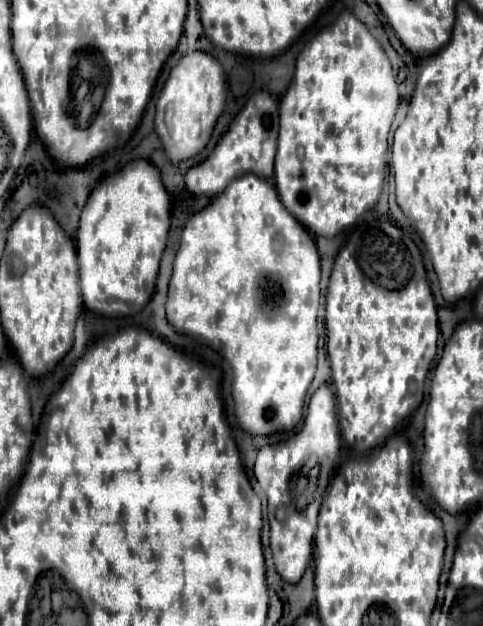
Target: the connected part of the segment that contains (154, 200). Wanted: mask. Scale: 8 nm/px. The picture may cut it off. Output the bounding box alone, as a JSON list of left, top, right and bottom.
[76,159,170,315]

